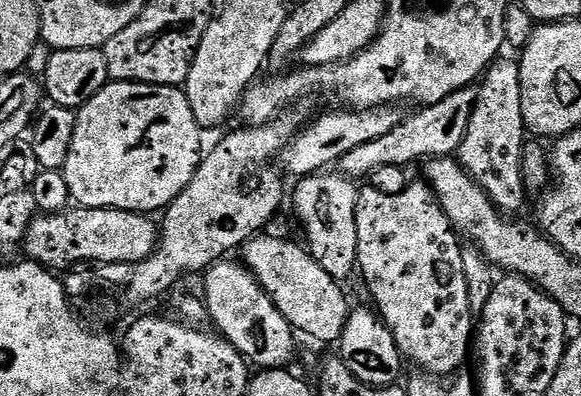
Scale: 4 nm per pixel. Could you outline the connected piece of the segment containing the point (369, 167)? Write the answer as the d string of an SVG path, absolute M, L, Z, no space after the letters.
M467 87L440 99L440 103L419 108L414 111L418 113L412 114L411 117L403 116L402 122L392 127L388 135L380 135L380 139L372 139L372 143L364 143L364 147L348 151L348 155L338 160L337 168L344 177L369 179L372 171L380 167L410 167L413 161L422 163L436 157L454 157L464 139L468 119L474 110L475 96L475 90Z

